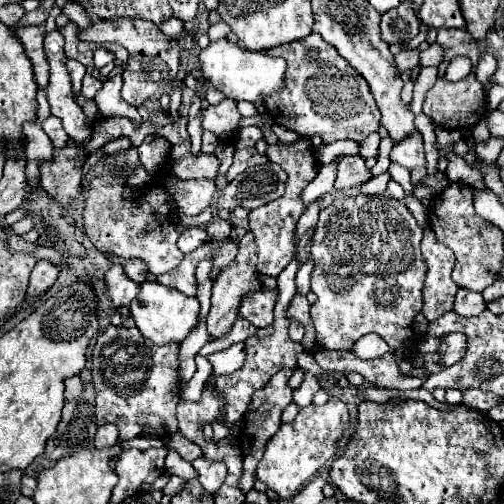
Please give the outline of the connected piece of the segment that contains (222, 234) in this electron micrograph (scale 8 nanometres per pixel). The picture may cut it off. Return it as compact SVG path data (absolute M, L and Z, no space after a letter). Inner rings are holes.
M211 221L209 225L207 225L207 235L209 235L209 239L211 241L219 241L219 239L227 239L229 237L229 233L231 233L231 225L227 223L227 221Z

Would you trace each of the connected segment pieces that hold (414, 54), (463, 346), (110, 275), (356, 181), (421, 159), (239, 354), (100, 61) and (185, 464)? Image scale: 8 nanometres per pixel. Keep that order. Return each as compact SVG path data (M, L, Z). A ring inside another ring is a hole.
M407 49L407 51L401 51L399 55L395 55L395 61L397 61L397 67L401 71L407 71L407 69L413 69L419 65L419 49Z
M447 333L441 337L441 347L439 353L443 355L443 365L451 367L459 359L463 359L467 351L467 337L463 333Z
M111 265L111 269L105 273L105 283L109 287L109 297L113 301L115 307L123 305L123 303L131 303L137 295L139 295L139 285L137 281L131 281L131 277L127 277L125 269L121 265Z
M341 155L335 159L337 165L337 179L335 179L335 189L345 191L353 187L361 187L367 183L373 175L365 167L365 161L361 157L351 157L351 155Z
M419 131L415 135L407 137L403 143L397 143L391 151L391 161L399 163L409 170L425 165L425 151L423 151L423 139Z
M235 343L231 345L229 349L225 351L217 351L217 353L211 353L207 357L215 369L217 375L227 375L227 373L233 373L237 371L243 361L245 361L245 343Z
M103 47L95 51L95 69L101 69L101 67L105 67L111 61L115 61L115 55L111 51L107 51Z
M167 447L167 457L165 457L165 471L171 475L177 475L181 479L193 479L195 469L189 461L185 461L175 449Z

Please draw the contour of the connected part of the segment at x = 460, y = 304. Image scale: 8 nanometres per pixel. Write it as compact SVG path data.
M459 289L455 295L455 307L453 311L463 315L463 317L471 317L471 315L479 315L485 309L485 301L481 297L481 293L471 293L471 291L463 291Z

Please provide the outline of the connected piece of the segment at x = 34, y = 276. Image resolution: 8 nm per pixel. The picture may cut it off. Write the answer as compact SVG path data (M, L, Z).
M37 261L37 265L31 271L31 281L29 281L29 289L27 295L33 301L37 295L41 295L43 291L47 291L59 277L59 267L55 267L49 261Z

